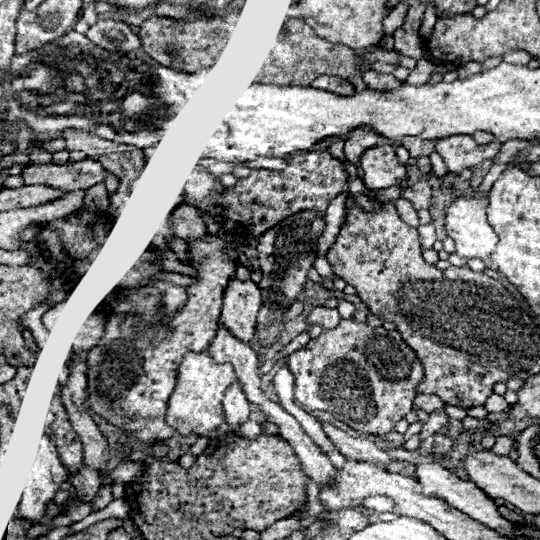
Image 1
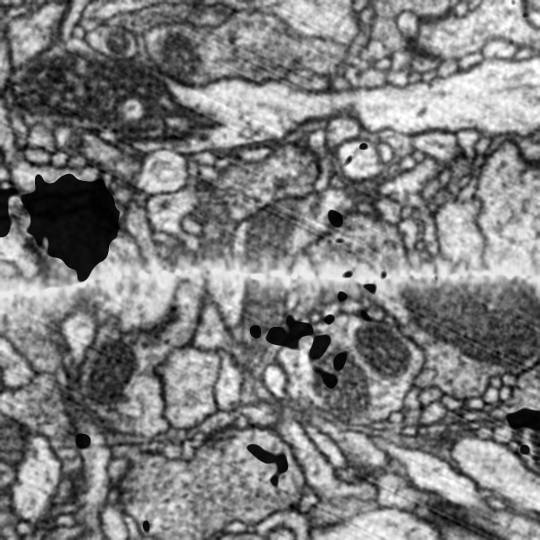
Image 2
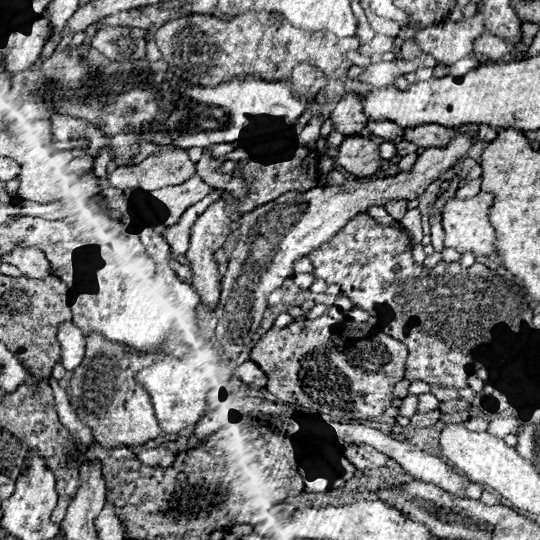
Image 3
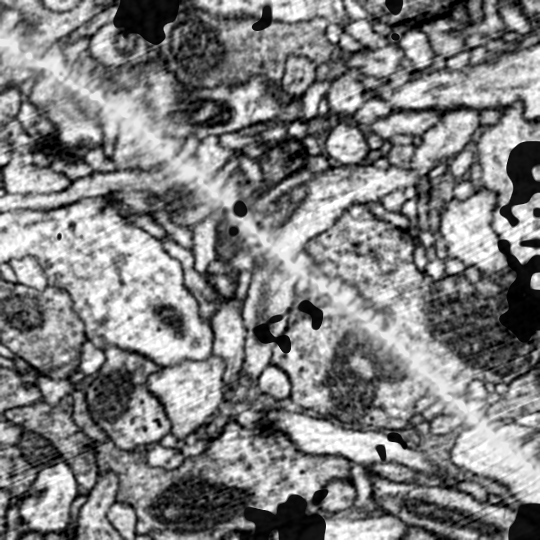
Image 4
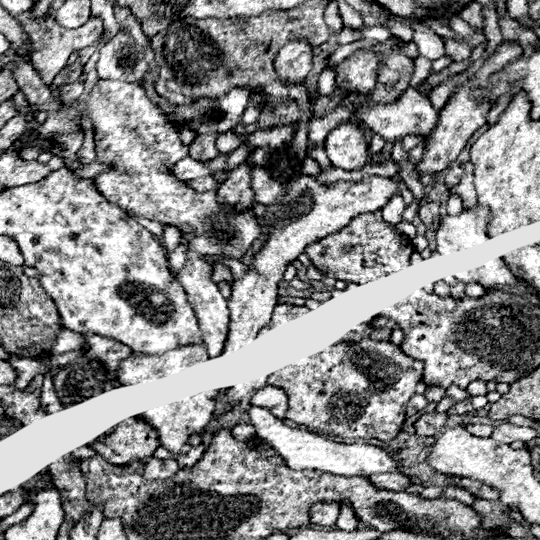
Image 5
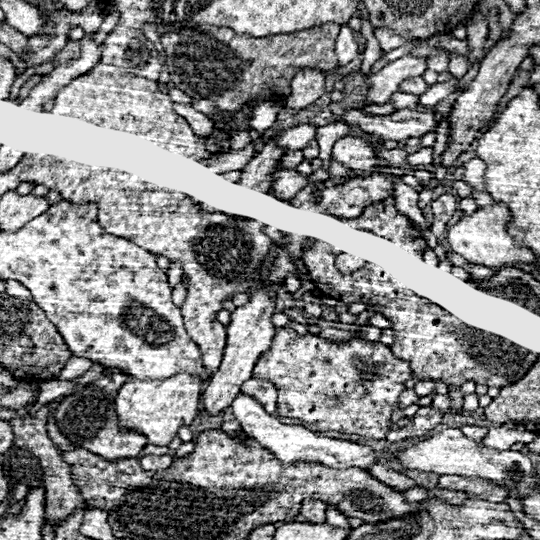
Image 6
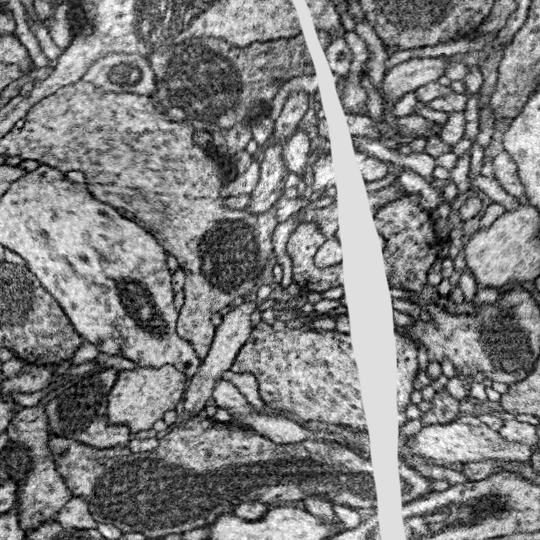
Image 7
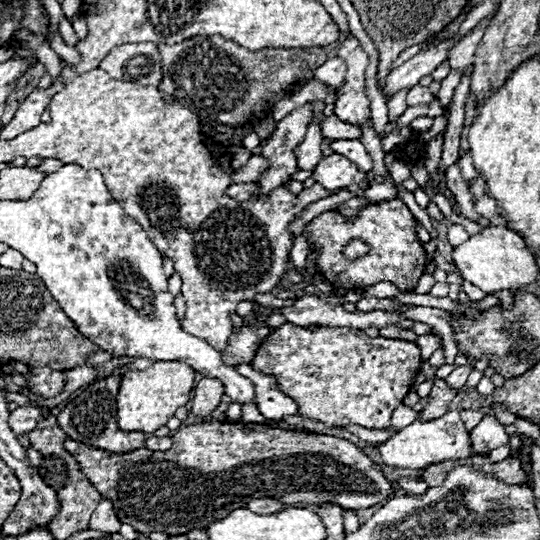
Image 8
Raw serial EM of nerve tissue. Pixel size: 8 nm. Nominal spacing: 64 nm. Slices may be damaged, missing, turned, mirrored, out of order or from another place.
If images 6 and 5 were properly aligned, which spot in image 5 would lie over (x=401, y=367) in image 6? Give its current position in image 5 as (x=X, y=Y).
(x=413, y=369)

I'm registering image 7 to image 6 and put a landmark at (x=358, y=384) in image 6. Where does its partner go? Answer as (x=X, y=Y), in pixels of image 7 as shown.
(x=331, y=369)

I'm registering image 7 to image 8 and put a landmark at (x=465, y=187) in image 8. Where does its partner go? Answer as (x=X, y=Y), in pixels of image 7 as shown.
(x=501, y=172)

